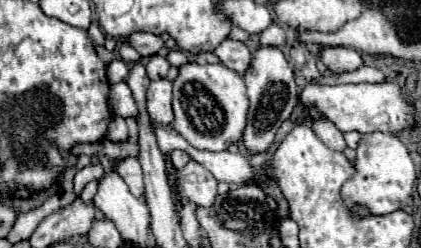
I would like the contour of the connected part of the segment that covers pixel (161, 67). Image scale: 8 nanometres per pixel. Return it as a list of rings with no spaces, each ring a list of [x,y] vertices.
[[[151,56],[149,64],[145,68],[147,68],[147,76],[151,80],[161,80],[161,78],[167,76],[167,70],[171,68],[171,64],[163,56]]]

